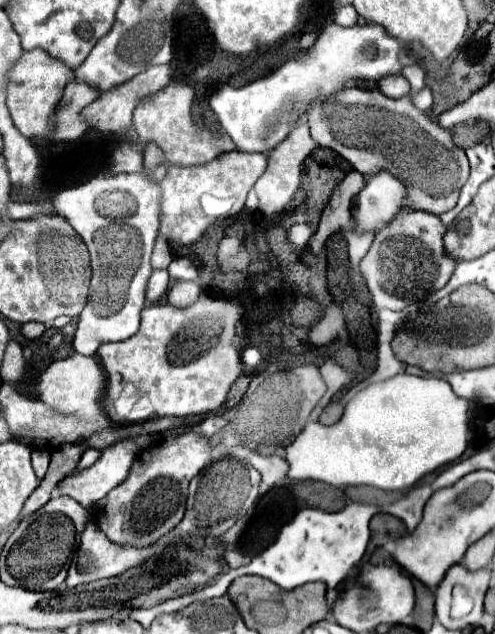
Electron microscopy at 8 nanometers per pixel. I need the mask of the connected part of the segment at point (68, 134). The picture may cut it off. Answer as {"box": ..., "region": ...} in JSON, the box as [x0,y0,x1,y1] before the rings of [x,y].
{"box":[53,78,99,142],"region":[[[75,78],[69,80],[69,84],[65,86],[65,94],[53,114],[55,142],[73,142],[85,134],[87,122],[81,118],[81,110],[95,98],[99,98],[99,92],[95,88],[77,82]]]}

